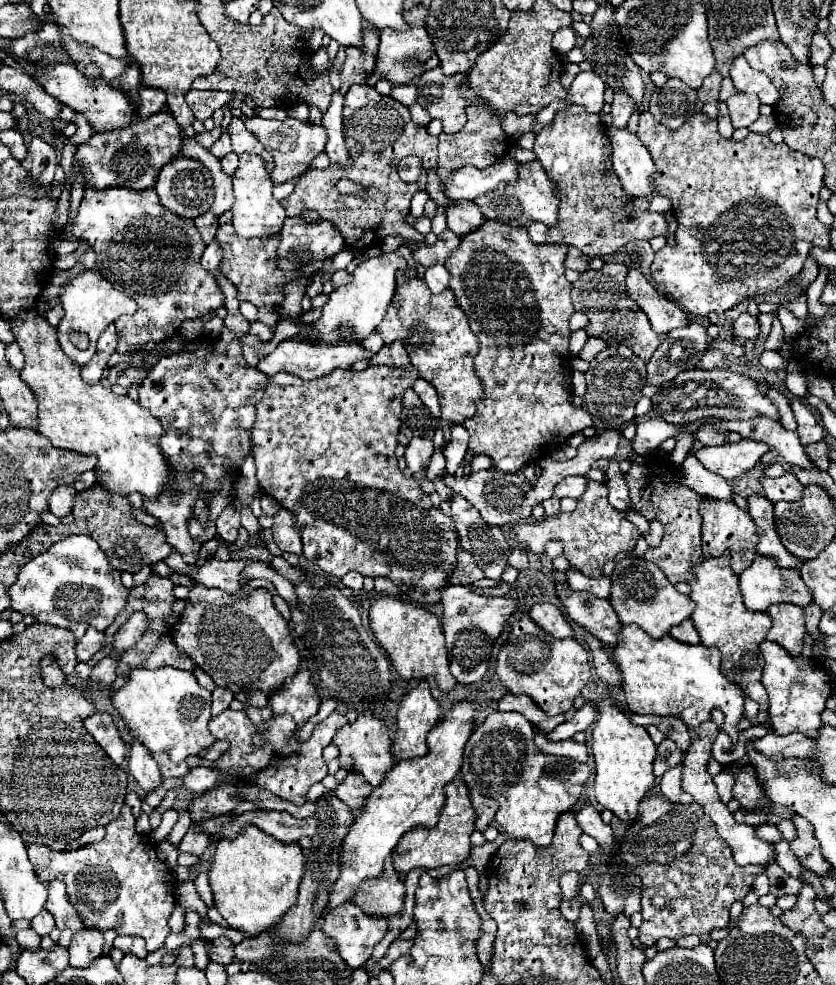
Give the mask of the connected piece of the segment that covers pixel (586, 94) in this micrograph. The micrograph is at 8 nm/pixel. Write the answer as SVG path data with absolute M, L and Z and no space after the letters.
M581 71L571 83L565 101L581 105L587 113L599 113L605 105L603 101L605 83L593 71Z

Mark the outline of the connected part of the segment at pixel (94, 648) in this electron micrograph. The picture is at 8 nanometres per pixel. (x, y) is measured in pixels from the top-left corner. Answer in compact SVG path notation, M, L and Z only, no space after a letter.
M87 629L87 633L83 635L83 639L75 647L77 659L79 661L89 661L99 649L103 649L103 639L105 639L105 635L101 631Z

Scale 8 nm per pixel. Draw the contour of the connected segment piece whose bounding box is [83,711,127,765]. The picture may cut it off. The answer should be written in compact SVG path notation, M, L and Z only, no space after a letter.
M97 711L95 715L83 719L83 725L93 735L93 739L105 749L105 753L117 765L121 765L123 759L127 757L127 747L125 747L125 741L121 739L121 735L113 723L113 717L109 713Z

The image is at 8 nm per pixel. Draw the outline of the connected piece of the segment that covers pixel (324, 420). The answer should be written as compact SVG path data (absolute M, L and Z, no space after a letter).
M371 365L365 371L353 371L353 369L335 369L333 373L327 373L319 379L303 381L291 373L277 373L269 379L269 385L265 387L265 395L257 405L257 421L253 427L253 459L257 465L257 481L261 489L269 495L273 495L281 507L289 509L297 517L297 529L303 539L303 557L321 567L325 573L333 577L343 577L347 571L357 571L361 575L369 577L387 577L391 579L413 603L419 605L433 605L439 601L439 593L443 589L445 577L449 577L455 569L455 553L459 545L459 535L453 527L451 517L447 517L441 509L433 507L427 493L419 489L419 483L413 477L405 477L397 465L395 447L397 447L397 435L401 429L401 411L403 411L403 393L405 389L411 389L415 379L419 377L417 369L409 365L407 369L391 369L387 365Z

